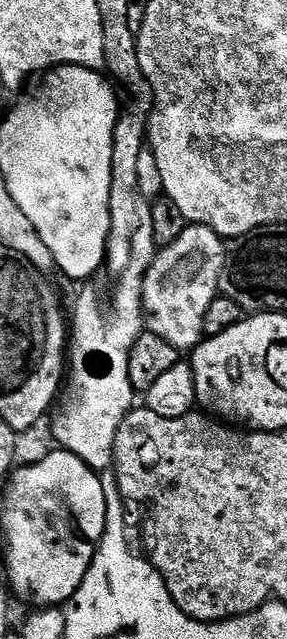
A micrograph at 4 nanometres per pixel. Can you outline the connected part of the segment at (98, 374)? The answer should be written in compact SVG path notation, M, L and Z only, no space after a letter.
M143 208L140 209L139 222L133 232L128 267L118 275L116 282L119 283L111 298L112 314L103 311L103 302L95 290L81 291L75 302L75 316L69 329L69 385L65 390L67 403L55 422L55 438L62 449L77 456L96 472L112 469L115 437L136 405L137 392L129 380L129 356L141 333L143 277L149 272L156 253L151 211Z

